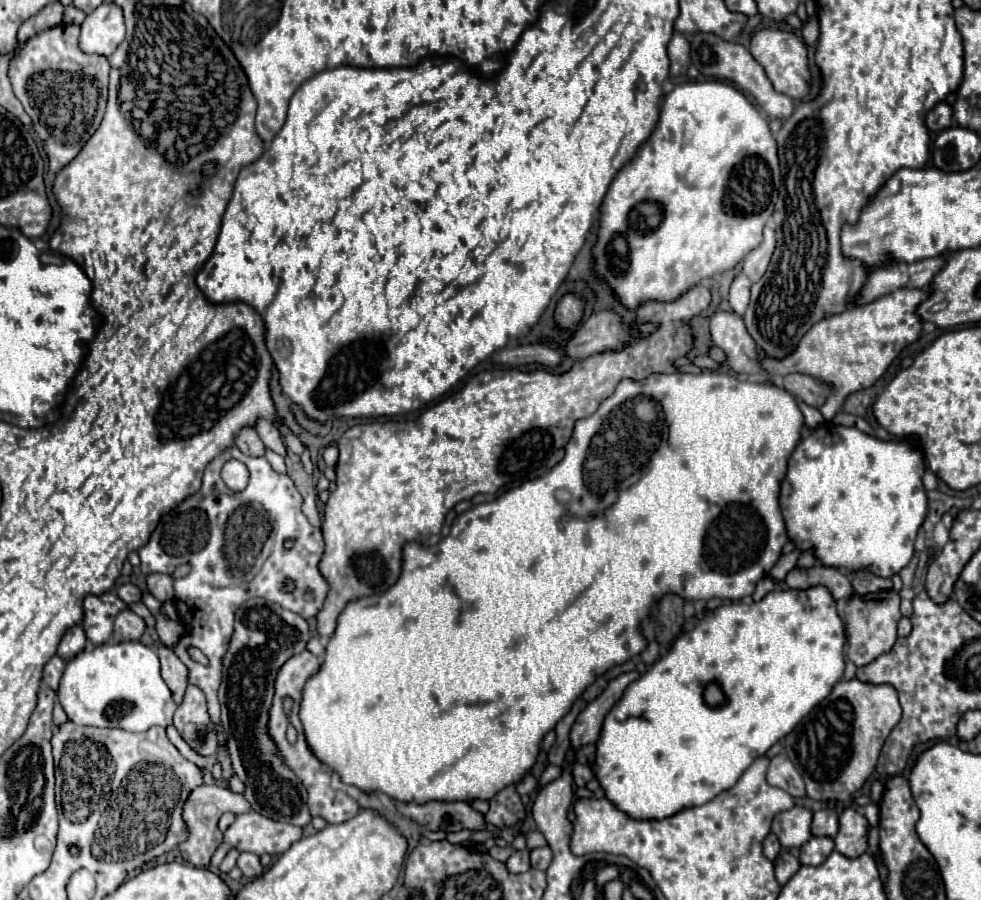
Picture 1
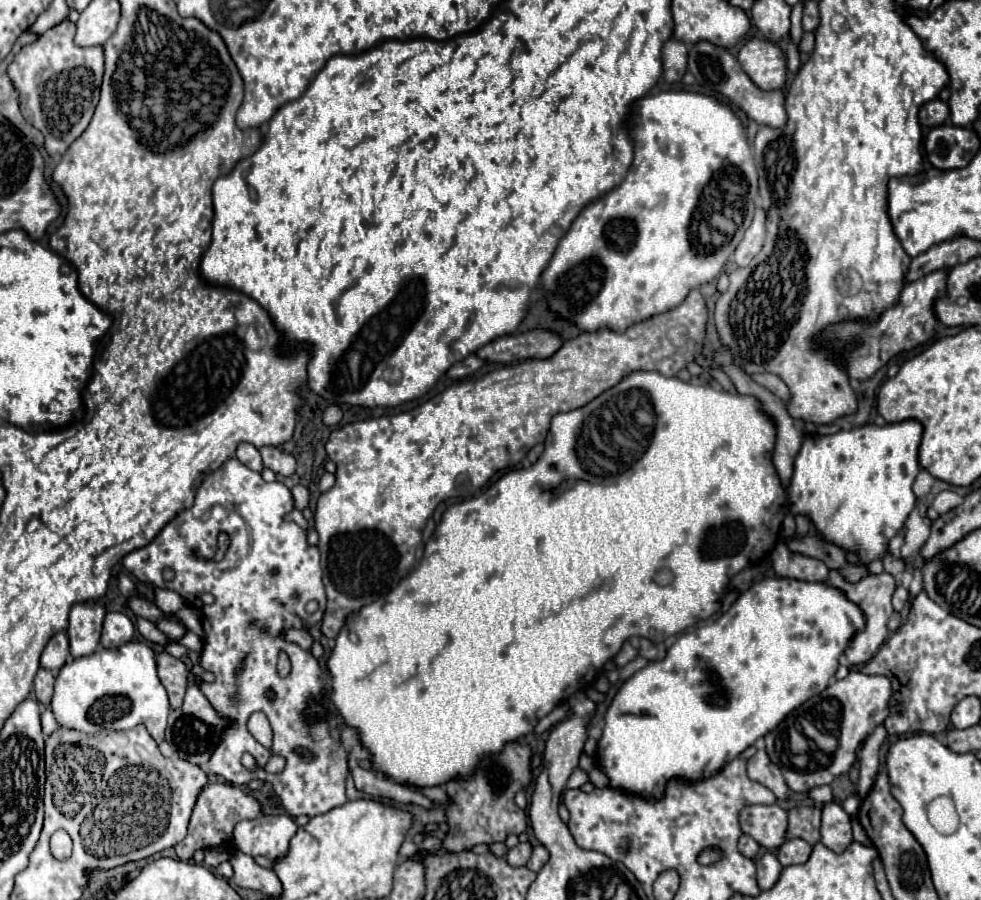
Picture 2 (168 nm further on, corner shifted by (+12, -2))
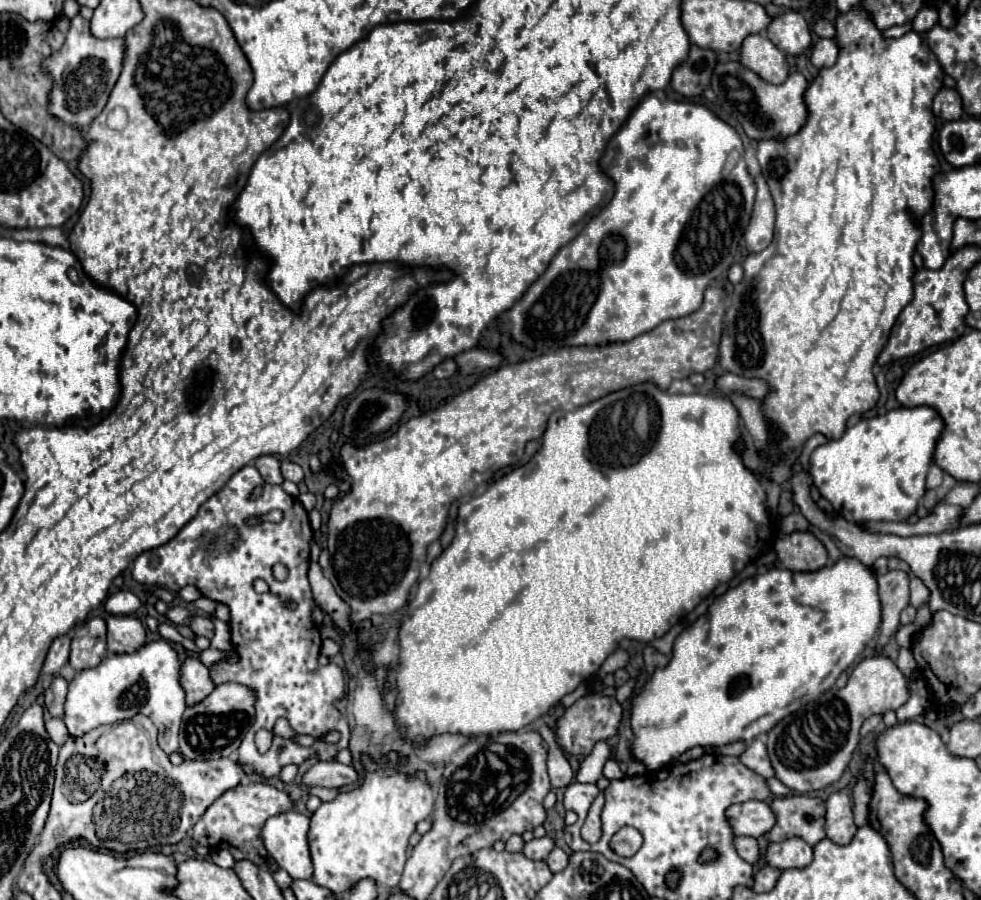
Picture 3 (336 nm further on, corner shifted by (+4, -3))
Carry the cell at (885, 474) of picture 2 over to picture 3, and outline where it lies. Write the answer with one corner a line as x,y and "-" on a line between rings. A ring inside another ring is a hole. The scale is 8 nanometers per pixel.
899,407
883,417
861,419
841,439
813,451
809,475
819,493
851,523
907,521
925,493
925,475
941,431
943,421
931,407

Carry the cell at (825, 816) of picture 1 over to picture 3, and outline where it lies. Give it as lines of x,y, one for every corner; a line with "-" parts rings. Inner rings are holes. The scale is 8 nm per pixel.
789,795
783,799
773,799
771,809
777,815
777,825
767,833
767,841
785,841
789,837
801,837
811,847
817,845
821,839
825,839
825,803
815,797
803,797
803,795

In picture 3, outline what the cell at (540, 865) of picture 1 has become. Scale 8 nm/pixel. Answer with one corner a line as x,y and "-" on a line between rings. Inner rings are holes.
555,847
555,849
549,853
549,857
547,857
547,865
549,865
549,869
551,869
553,873
563,871
563,869
567,867
567,861
569,861
567,853
561,851
559,847

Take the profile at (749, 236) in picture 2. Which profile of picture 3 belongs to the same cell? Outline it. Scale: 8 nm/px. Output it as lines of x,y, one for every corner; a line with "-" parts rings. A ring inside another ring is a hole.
757,177
755,183
757,183
755,207
753,207
751,223
745,231
749,253
759,253
767,249
773,239
773,229
775,229
775,209
773,209
773,199
767,189
767,183
763,181
763,177

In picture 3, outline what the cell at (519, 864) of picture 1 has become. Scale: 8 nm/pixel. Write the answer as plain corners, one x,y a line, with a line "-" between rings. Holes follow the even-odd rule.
541,837
541,839
533,839
533,841
525,843
523,855
525,855
527,859
537,861
537,859
545,859
551,849
553,849
553,841
551,841
549,837

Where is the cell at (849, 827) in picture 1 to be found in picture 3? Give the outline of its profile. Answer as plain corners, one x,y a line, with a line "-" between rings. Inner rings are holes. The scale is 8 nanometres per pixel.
837,791
827,799
827,837
837,845
847,845
855,833
857,827
853,823
853,811
851,811
851,799
847,793

